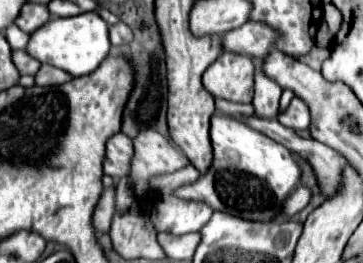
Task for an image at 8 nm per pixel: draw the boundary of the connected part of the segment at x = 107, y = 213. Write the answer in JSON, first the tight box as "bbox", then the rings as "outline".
{"bbox":[93,188,115,234],"outline":[[[105,188],[101,192],[101,198],[97,204],[99,206],[95,206],[95,210],[93,210],[93,228],[95,228],[95,232],[109,234],[111,218],[115,212],[115,188]]]}

